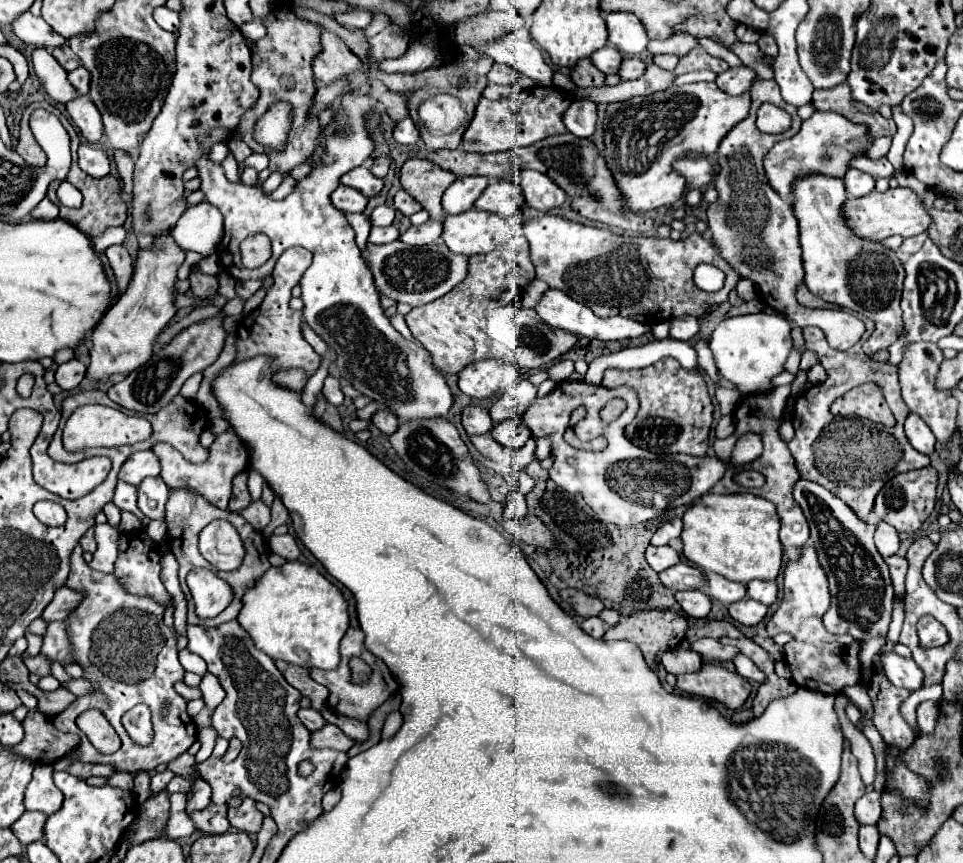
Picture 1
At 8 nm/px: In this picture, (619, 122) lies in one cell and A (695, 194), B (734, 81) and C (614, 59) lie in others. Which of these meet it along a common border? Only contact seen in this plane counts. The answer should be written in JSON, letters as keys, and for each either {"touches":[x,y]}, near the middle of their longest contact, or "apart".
{"A":{"touches":[681,173]},"B":{"touches":[729,93]},"C":"apart"}

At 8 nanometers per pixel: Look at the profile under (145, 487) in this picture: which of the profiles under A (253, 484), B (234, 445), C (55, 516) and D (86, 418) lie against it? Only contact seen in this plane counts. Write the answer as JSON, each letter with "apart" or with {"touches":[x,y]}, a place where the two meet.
{"A":"apart","B":{"touches":[164,482]},"C":"apart","D":"apart"}

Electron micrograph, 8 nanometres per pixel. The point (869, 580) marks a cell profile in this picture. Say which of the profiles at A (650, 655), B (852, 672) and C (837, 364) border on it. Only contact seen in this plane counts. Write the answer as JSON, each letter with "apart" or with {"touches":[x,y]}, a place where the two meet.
{"A":"apart","B":{"touches":[830,597]},"C":{"touches":[835,496]}}

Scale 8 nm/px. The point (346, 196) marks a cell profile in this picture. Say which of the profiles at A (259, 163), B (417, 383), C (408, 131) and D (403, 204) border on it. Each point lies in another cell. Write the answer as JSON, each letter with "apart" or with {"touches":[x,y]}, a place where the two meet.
{"A":"apart","B":{"touches":[333,203]},"C":"apart","D":"apart"}

